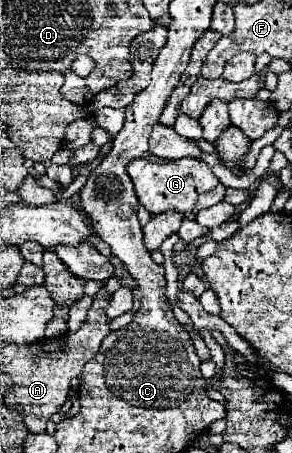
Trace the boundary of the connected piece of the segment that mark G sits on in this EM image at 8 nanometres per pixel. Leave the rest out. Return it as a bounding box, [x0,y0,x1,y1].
[127,158,219,216]

